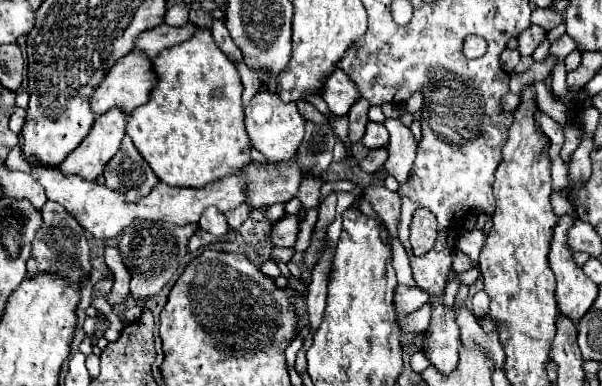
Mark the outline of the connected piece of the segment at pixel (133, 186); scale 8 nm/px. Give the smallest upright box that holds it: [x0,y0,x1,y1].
[104,136,158,202]

